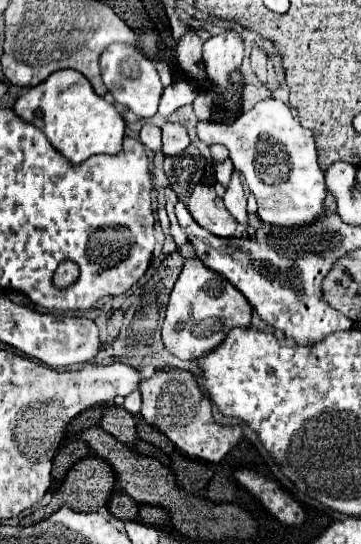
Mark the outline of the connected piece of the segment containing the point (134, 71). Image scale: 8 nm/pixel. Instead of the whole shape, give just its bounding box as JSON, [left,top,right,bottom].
[100,43,162,119]

